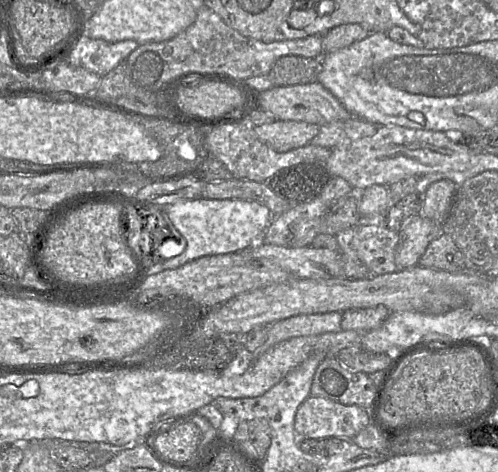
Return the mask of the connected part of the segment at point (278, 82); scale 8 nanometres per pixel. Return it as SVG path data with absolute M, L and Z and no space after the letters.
M283 56L275 61L267 76L274 86L293 86L316 82L320 72L320 58Z

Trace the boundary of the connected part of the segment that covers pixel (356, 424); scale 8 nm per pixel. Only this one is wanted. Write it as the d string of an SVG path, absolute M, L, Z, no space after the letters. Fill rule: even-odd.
M309 396L297 409L296 433L310 439L352 439L369 424L368 409Z

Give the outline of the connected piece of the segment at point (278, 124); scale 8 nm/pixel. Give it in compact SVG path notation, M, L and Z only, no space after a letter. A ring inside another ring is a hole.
M275 120L253 128L262 142L277 152L287 152L308 145L318 134L320 126L301 121Z

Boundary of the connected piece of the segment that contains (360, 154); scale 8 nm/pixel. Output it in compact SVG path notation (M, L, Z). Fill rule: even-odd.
M398 125L380 126L371 136L344 140L330 149L327 170L331 175L343 177L356 191L373 185L391 185L411 176L463 171L471 166L474 154L464 145L451 141L443 131Z

